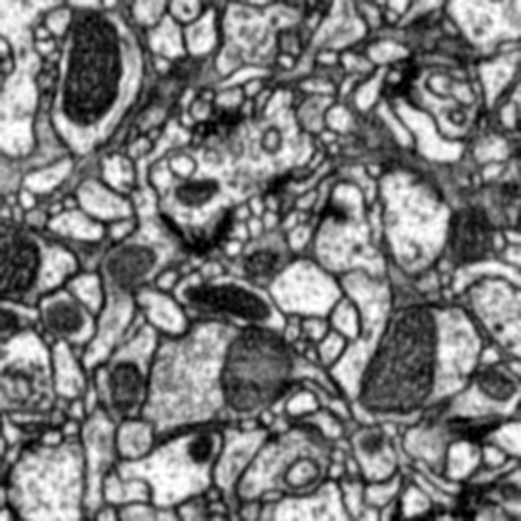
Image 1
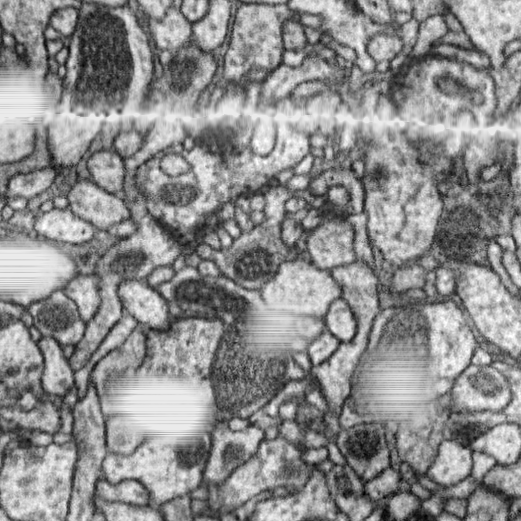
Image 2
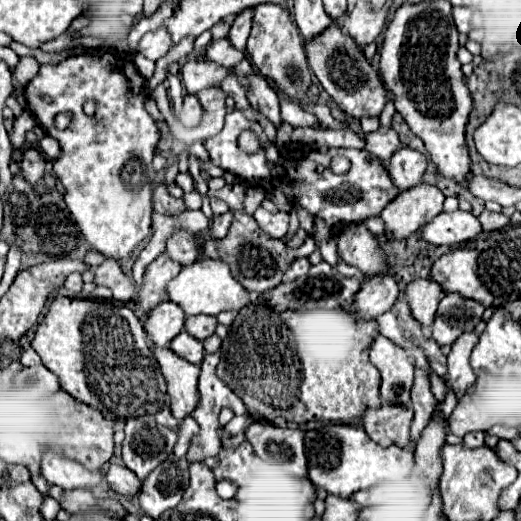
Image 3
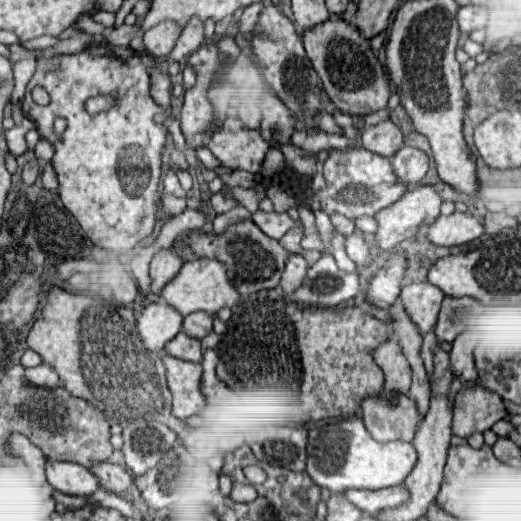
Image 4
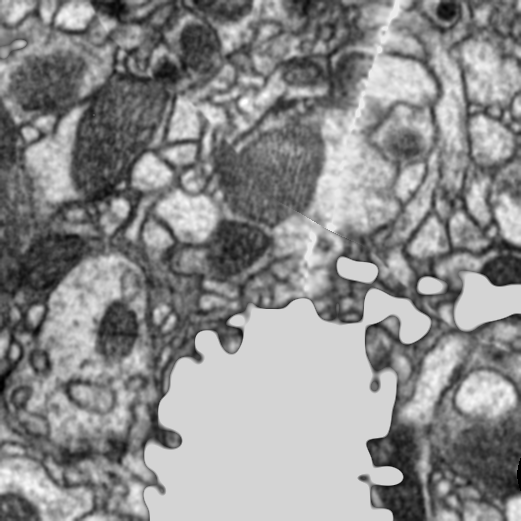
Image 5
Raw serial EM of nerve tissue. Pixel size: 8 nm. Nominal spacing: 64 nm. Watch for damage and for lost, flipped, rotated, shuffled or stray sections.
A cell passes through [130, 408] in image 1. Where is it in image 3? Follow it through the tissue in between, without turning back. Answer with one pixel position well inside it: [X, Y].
[397, 369]

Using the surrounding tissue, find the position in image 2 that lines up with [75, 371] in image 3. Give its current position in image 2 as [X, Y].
[436, 371]

